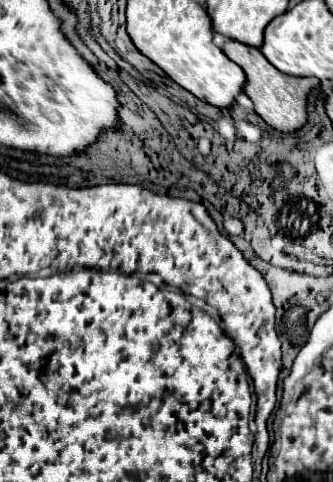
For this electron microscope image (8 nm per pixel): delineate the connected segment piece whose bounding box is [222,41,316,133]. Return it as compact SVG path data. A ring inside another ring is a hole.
M226 41L222 45L224 55L242 67L246 73L246 85L244 93L254 103L254 111L276 131L280 133L292 133L306 125L306 95L312 87L316 87L316 79L304 79L304 77L292 77L276 71L266 57L250 45L242 45L240 41Z

